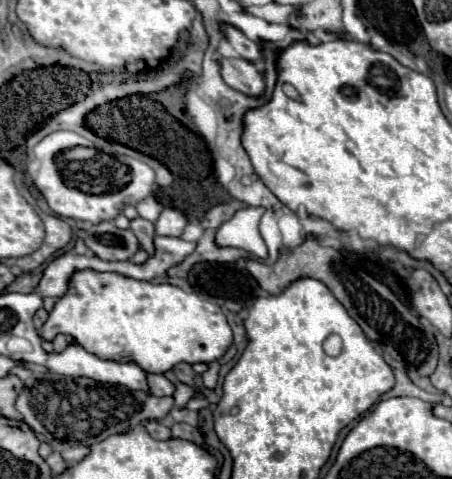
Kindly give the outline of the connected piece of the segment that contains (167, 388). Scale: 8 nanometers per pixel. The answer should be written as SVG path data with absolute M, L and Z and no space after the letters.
M148 375L148 383L150 383L150 393L158 395L158 397L162 397L162 395L170 397L176 389L176 385L172 381L168 381L164 375Z

